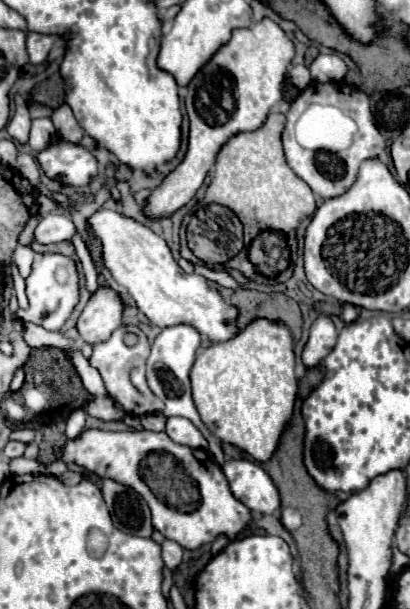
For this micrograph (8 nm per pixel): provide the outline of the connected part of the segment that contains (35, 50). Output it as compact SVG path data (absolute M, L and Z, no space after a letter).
M34 31L26 33L26 49L28 49L28 57L32 65L40 65L46 61L46 55L52 47L54 41L58 41L60 37L52 37L52 35L40 35Z

